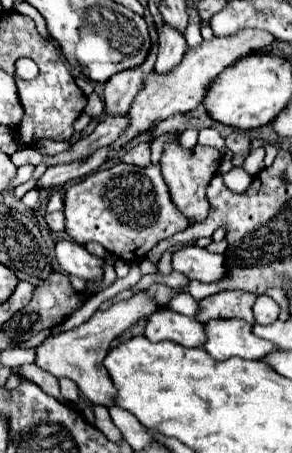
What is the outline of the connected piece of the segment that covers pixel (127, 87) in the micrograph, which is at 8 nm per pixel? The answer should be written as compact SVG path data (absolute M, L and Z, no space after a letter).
M155 43L151 47L147 59L141 65L137 65L135 69L119 71L105 83L103 99L105 99L105 111L109 117L129 111L131 101L135 99L139 89L143 89L143 79L147 77L147 73L153 71L157 51L159 51L159 43Z

